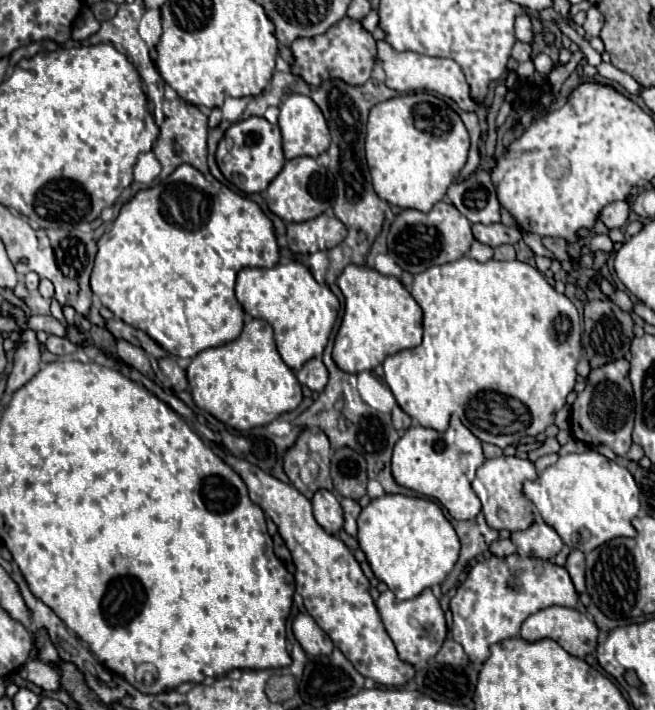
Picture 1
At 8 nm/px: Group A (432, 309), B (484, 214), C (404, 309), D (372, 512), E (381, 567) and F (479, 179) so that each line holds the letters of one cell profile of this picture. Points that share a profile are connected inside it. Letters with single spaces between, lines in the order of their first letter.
A
B F
C
D E

